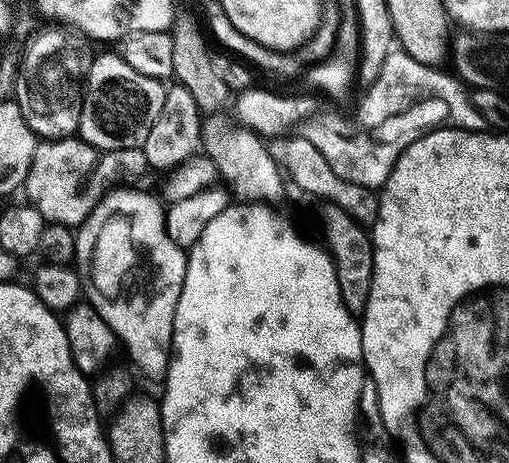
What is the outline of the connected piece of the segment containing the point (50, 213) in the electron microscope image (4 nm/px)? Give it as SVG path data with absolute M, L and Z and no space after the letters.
M80 136L60 137L58 141L42 140L31 159L23 186L28 204L34 205L47 223L80 226L110 187L120 183L129 187L147 173L149 164L140 147L135 149L96 149Z

